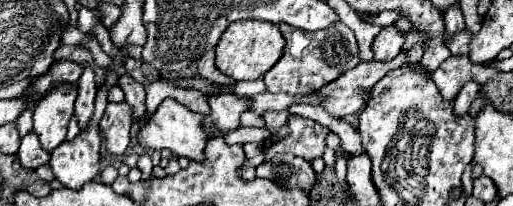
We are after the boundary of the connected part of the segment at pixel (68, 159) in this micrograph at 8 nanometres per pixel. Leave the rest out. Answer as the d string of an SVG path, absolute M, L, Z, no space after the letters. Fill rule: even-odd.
M113 60L113 66L107 68L109 74L107 74L107 82L97 90L97 100L95 100L95 114L93 114L93 120L89 124L89 128L85 132L79 132L79 136L73 140L73 142L65 142L61 144L61 148L57 148L57 152L51 154L51 170L55 174L55 178L65 186L65 188L71 188L71 190L79 190L83 184L95 180L95 176L101 172L101 156L99 156L99 146L101 146L101 140L99 140L99 132L97 132L97 124L105 112L105 106L107 106L107 90L111 86L117 84L117 74L115 74L115 68L121 66L121 62Z

